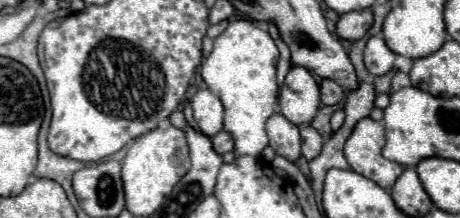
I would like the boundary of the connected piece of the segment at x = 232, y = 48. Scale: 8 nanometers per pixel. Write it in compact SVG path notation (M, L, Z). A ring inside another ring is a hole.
M238 19L230 21L226 31L214 39L214 49L212 53L202 61L200 65L200 75L208 89L216 93L224 105L224 129L232 135L234 139L234 155L252 155L252 157L262 157L264 147L268 145L268 135L266 135L266 121L276 109L276 63L278 63L278 47L274 39L260 29L256 23L248 19Z

